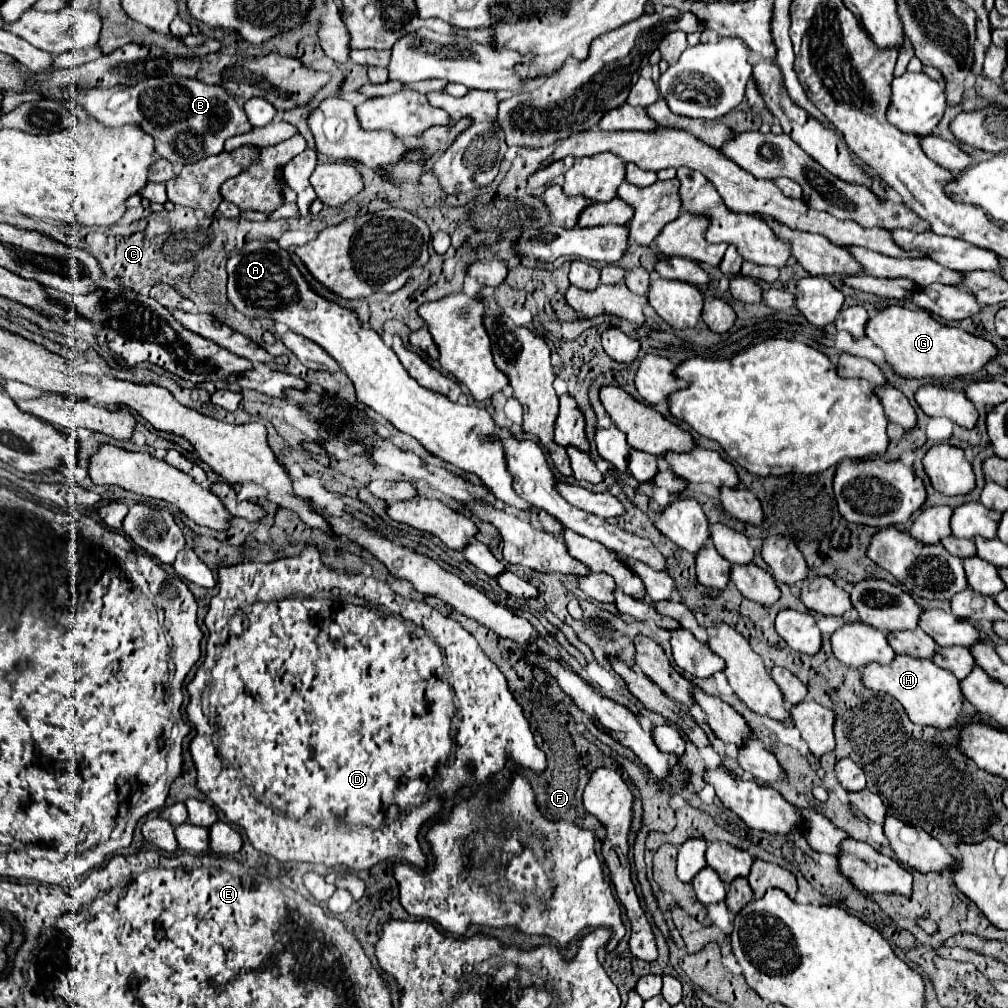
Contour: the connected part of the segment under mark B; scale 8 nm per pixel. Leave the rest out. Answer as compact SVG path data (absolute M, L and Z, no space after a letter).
M153 77L131 87L113 87L79 91L73 97L87 115L105 127L139 125L155 139L155 153L171 163L197 163L203 157L219 155L223 143L239 133L251 131L245 111L235 103L235 97L217 85L205 85L185 77Z

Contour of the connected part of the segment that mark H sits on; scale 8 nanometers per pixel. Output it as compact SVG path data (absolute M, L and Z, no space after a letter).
M897 655L891 665L877 665L877 663L867 665L865 669L861 669L861 679L865 687L895 697L903 705L913 723L931 725L941 731L957 727L957 719L961 715L965 699L961 695L961 685L953 673L937 667L931 659L913 659Z

